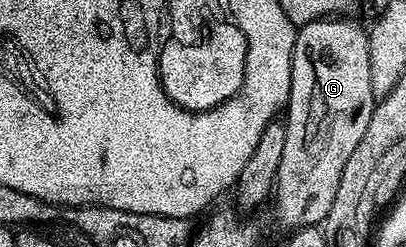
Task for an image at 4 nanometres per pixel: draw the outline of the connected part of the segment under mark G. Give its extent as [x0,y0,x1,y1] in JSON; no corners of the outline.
[274,16,378,231]

